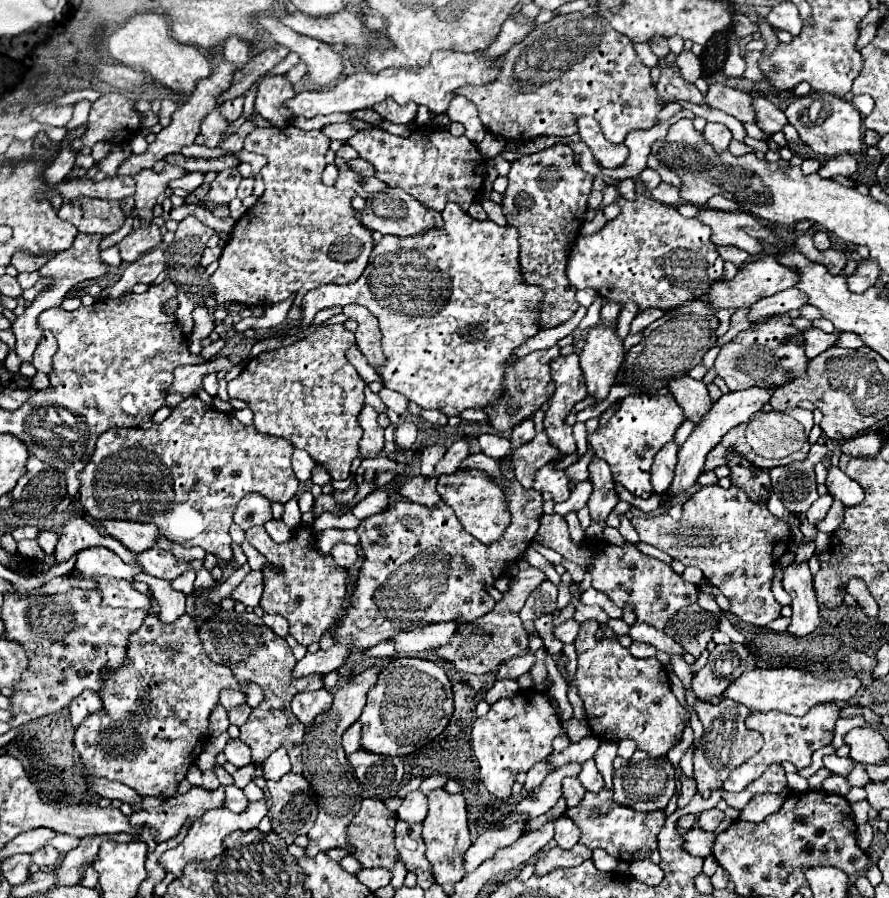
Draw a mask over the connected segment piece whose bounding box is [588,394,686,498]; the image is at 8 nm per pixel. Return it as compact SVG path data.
M640 394L626 396L620 402L618 412L606 422L606 426L598 428L598 432L588 436L588 444L594 454L610 464L612 476L620 482L628 492L640 498L650 498L654 488L650 484L650 466L656 452L674 438L676 428L686 420L682 408L676 404L674 396L658 396L658 394Z

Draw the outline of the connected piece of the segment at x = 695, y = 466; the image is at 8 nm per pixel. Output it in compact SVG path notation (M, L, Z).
M748 388L744 392L730 392L730 394L724 394L718 402L714 402L714 406L710 408L710 412L704 416L702 424L698 424L694 428L694 432L688 436L688 440L680 446L680 452L678 452L678 466L676 466L676 476L674 476L674 482L668 490L668 498L676 496L676 494L682 494L686 492L690 486L694 486L694 482L698 480L702 468L704 468L704 458L706 454L720 442L720 438L734 426L746 422L754 412L758 412L772 396L776 388L770 388L770 390L764 390L764 388Z

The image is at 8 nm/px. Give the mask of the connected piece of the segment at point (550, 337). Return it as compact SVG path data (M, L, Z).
M580 306L580 308L576 310L576 314L574 314L566 324L562 324L562 326L558 326L558 328L552 328L552 330L542 330L542 332L538 332L536 336L528 338L522 346L518 346L518 348L514 350L514 356L516 356L516 358L522 358L522 356L526 356L526 354L530 354L530 352L534 352L534 350L542 350L542 348L554 346L560 338L564 338L564 336L568 336L570 332L576 330L576 326L578 326L580 320L584 318L584 314L586 314L586 308Z

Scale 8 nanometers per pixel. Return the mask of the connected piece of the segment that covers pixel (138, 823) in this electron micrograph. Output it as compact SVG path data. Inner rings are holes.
M192 786L190 792L178 794L172 800L166 800L156 808L132 812L128 816L128 820L136 828L142 828L142 826L154 828L158 832L154 840L164 842L164 840L176 836L186 820L198 820L198 816L202 816L202 812L206 812L206 808L220 808L220 806L224 806L224 788L222 786L212 792Z

